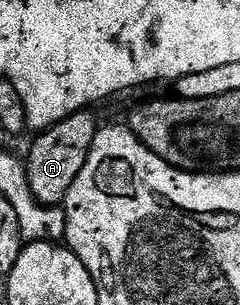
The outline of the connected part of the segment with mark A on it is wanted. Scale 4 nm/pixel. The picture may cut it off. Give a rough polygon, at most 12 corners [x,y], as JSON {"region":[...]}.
{"region":[[93,112],[37,134],[24,157],[28,187],[61,206],[100,128]]}

